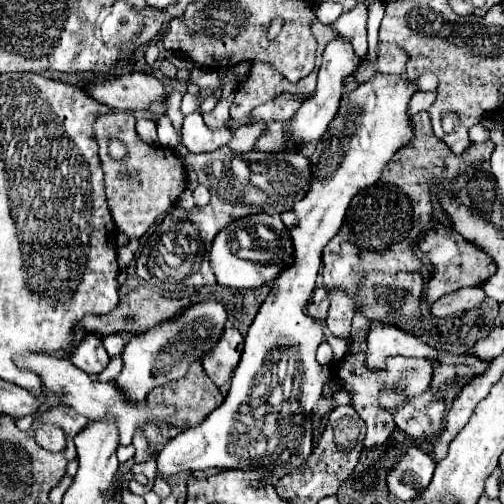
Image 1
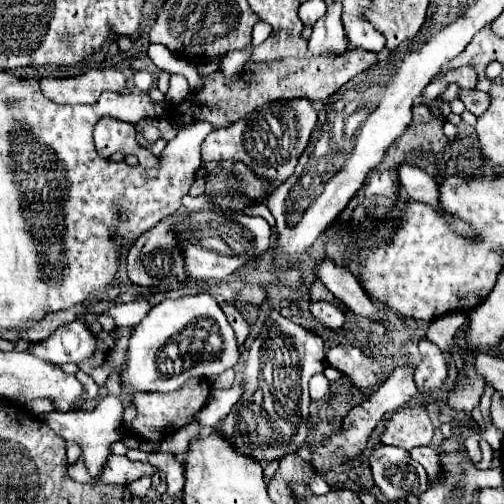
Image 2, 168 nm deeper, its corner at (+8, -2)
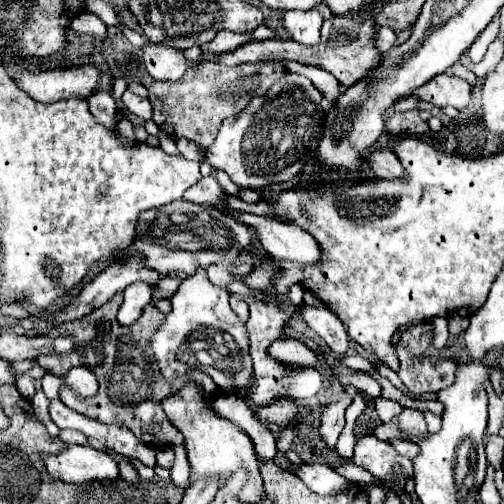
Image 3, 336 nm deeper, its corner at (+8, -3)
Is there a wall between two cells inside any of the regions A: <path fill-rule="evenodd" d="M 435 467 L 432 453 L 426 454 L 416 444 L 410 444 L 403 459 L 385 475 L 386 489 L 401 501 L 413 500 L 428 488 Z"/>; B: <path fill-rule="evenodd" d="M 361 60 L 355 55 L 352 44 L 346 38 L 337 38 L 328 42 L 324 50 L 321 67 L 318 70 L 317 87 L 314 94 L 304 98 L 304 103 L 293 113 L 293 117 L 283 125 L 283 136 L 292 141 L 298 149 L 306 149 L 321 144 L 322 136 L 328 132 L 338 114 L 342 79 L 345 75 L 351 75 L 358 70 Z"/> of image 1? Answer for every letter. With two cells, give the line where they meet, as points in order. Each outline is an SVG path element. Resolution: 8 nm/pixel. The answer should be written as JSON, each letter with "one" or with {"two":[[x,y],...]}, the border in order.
{"A":"one","B":"one"}

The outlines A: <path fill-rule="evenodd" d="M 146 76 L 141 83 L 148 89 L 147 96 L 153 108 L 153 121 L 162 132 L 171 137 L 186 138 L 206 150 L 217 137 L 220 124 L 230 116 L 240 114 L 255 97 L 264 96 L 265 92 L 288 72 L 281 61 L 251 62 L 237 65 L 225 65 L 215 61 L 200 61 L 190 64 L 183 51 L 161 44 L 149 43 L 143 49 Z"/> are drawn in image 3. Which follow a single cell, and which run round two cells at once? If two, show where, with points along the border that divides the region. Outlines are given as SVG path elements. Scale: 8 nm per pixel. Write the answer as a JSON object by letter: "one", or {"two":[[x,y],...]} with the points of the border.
{"A":{"two":[[190,64],[187,70],[178,79],[174,80],[158,80],[147,74]]}}

